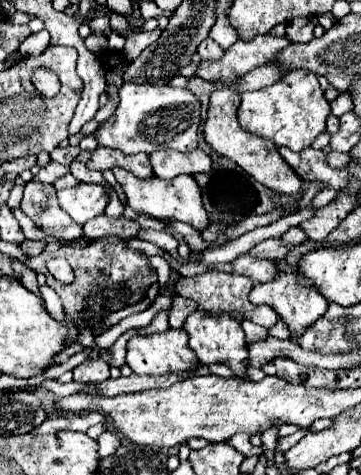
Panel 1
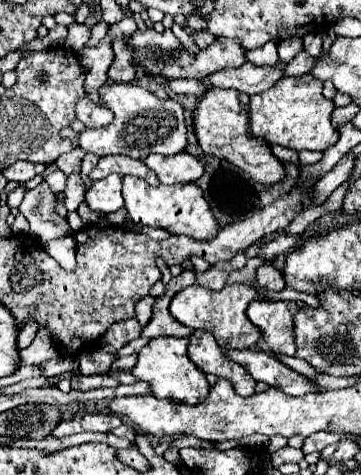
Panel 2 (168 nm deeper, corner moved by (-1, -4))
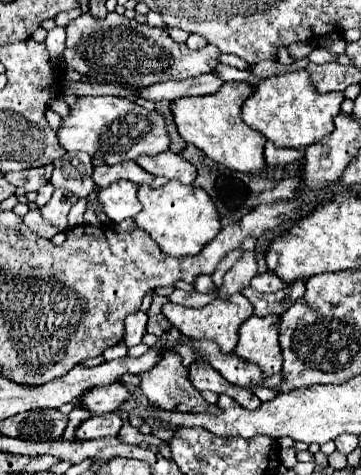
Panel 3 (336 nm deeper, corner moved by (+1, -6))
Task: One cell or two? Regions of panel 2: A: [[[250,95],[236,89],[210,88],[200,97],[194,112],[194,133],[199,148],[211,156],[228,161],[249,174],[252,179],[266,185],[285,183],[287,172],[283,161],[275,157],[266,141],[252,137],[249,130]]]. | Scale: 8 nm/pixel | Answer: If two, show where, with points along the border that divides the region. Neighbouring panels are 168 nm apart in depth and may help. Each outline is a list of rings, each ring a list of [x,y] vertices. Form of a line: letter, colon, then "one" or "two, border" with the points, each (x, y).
A: one

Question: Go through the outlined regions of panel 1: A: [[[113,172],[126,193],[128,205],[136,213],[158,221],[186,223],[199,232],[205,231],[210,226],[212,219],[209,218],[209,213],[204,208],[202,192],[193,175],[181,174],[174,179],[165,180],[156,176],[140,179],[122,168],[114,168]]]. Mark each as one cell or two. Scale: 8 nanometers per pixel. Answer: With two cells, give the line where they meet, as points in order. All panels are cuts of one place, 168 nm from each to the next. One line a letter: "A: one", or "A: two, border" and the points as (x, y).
A: one

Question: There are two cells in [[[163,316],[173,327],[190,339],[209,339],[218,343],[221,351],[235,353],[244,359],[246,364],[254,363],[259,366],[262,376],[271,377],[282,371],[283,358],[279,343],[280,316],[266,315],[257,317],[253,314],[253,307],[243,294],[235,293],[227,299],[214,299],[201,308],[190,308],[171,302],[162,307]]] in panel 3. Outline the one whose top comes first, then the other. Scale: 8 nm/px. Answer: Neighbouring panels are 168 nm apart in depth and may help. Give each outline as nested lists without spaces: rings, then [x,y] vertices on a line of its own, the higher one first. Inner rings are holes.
[[[235,293],[227,299],[214,299],[201,308],[190,308],[171,302],[166,302],[162,307],[163,316],[173,327],[190,339],[209,339],[218,343],[221,351],[233,353],[239,341],[239,329],[253,314],[253,307],[243,294]]]
[[[253,315],[239,329],[239,341],[234,350],[235,355],[244,359],[246,364],[254,363],[259,366],[265,378],[282,371],[278,323],[278,315]]]

